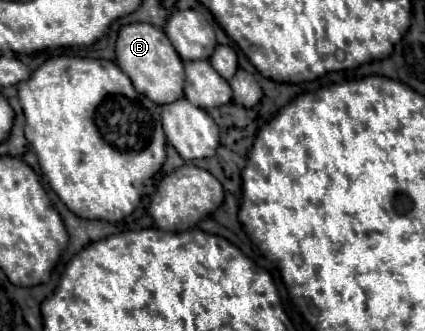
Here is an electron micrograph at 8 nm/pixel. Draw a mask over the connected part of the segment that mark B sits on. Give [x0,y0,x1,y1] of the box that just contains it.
[116,24,184,104]

